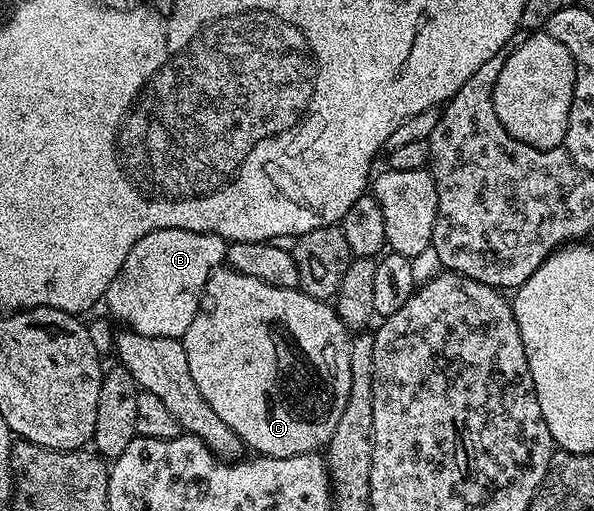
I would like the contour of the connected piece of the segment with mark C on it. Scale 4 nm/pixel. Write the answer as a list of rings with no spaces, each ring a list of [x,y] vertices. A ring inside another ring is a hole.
[[[218,268],[211,272],[207,284],[201,293],[201,303],[195,312],[195,320],[191,320],[191,328],[183,336],[187,352],[187,368],[191,368],[191,380],[195,380],[195,388],[199,388],[199,396],[211,404],[211,412],[240,436],[242,443],[249,446],[258,455],[267,458],[290,458],[296,454],[311,454],[320,451],[328,443],[331,432],[335,432],[335,424],[339,424],[339,416],[343,416],[343,408],[347,408],[347,396],[351,392],[351,356],[349,343],[351,334],[339,320],[337,311],[328,301],[307,296],[300,288],[288,290],[282,286],[272,286],[263,280],[255,280],[255,276],[247,276],[238,270]]]

